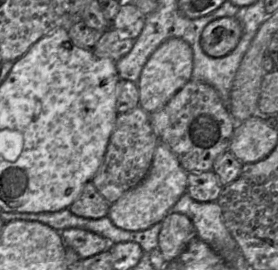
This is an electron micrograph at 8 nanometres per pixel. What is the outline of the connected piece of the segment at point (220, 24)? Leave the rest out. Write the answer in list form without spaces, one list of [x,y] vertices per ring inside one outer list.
[[[222,17],[210,22],[201,35],[203,50],[211,57],[231,53],[242,36],[242,26],[236,17]]]

